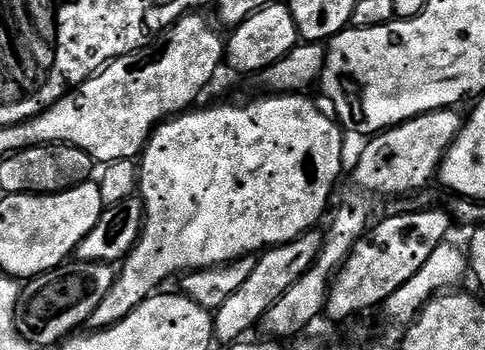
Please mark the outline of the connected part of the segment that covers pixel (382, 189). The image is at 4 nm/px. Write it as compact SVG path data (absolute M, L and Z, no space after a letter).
M452 108L420 114L417 118L375 135L360 154L352 178L360 190L377 190L380 194L408 196L425 189L428 181L437 177L440 161L452 146L462 125L462 118Z

